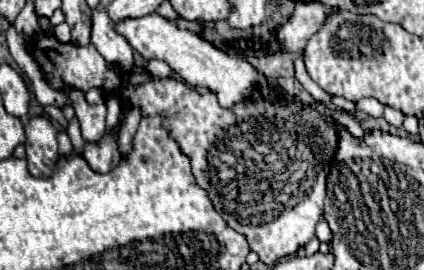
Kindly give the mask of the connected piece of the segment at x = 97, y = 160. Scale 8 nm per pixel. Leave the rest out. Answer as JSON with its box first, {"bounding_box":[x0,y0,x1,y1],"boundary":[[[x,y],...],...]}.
{"bounding_box":[83,130,121,174],"boundary":[[[117,130],[115,134],[105,134],[99,144],[85,144],[83,158],[89,164],[89,168],[99,174],[117,168],[121,162],[121,154],[117,148]]]}

